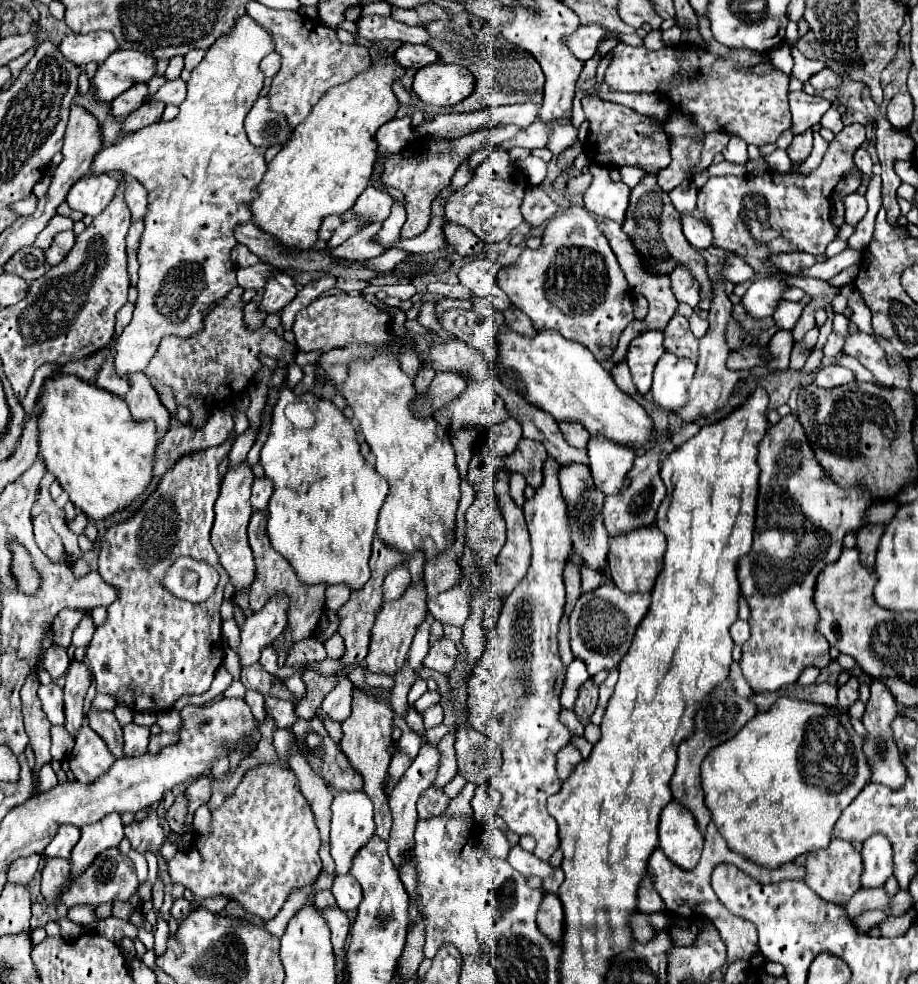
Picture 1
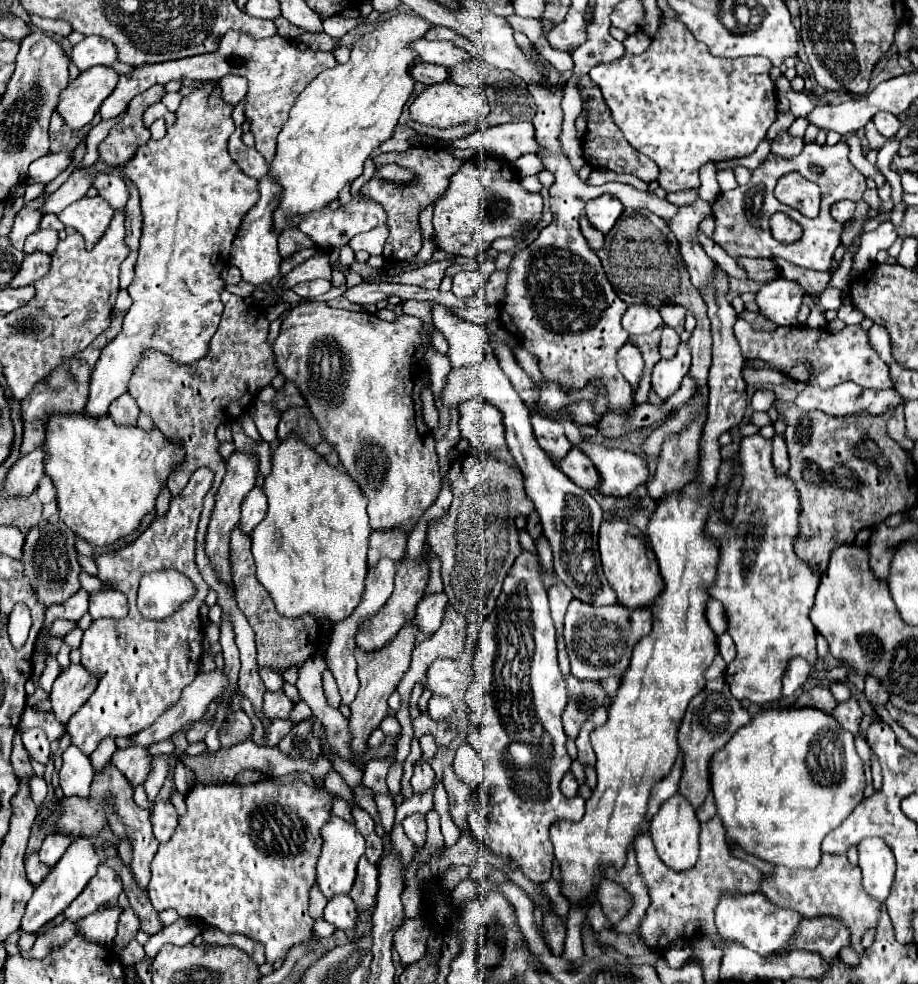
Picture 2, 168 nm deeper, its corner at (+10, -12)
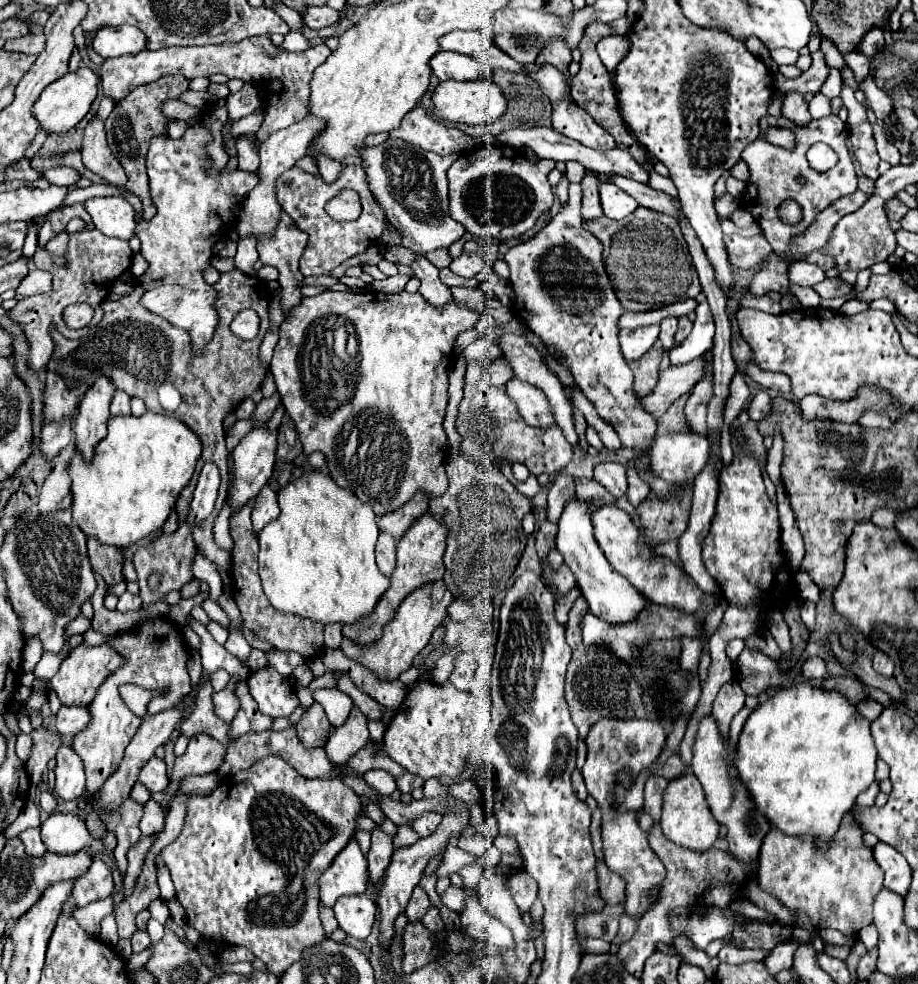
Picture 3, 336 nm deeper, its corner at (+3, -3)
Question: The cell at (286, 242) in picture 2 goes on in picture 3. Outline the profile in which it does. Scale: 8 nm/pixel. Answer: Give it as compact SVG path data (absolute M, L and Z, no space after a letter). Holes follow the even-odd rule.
M281 211L281 219L279 219L279 225L275 227L273 235L267 235L267 237L261 237L257 239L257 251L259 251L259 261L265 263L265 265L271 265L279 271L279 285L281 285L281 291L279 291L279 297L281 297L281 309L283 309L283 315L289 317L289 311L293 309L293 305L301 303L301 285L303 285L303 275L299 271L299 259L303 255L303 249L307 245L307 235L295 227L293 219Z

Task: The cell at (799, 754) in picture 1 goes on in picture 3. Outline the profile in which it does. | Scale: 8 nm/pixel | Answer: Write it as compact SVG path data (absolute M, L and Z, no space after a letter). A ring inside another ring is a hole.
M793 683L779 689L749 715L739 737L735 759L741 781L771 825L787 835L815 835L821 849L827 847L843 815L855 805L857 795L875 781L875 765L877 749L869 733L869 721L841 693L825 691L809 683Z

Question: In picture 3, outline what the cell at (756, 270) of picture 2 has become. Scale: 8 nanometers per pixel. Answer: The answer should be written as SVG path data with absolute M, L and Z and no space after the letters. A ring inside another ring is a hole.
M725 235L725 251L729 251L729 263L739 269L759 269L761 261L771 253L771 245L763 235L745 239L739 235Z

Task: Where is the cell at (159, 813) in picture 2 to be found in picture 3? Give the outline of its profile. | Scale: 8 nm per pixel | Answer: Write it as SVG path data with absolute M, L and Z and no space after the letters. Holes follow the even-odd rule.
M149 799L145 805L143 805L143 817L139 821L139 829L141 829L141 835L143 837L149 837L151 833L157 833L165 827L165 813L161 811L161 805L155 803L153 799Z

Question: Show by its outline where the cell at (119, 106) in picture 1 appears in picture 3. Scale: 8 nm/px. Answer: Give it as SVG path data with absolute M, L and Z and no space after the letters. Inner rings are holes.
M253 37L243 39L239 43L223 43L223 45L203 45L203 47L167 47L159 51L141 51L137 55L125 55L117 59L105 59L105 63L97 69L101 87L105 95L121 101L131 89L145 85L149 81L157 81L163 75L183 75L187 79L195 77L211 77L215 73L223 73L229 79L241 79L247 83L269 83L267 95L267 111L261 129L257 131L257 139L265 141L271 133L301 121L309 113L309 81L313 77L315 67L325 63L331 55L327 45L315 45L301 53L287 53L275 47L269 37Z

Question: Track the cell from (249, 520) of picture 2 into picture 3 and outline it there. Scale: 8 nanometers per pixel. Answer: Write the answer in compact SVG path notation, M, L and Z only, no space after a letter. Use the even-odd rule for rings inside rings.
M265 485L259 495L255 497L255 507L251 513L251 521L253 521L253 529L255 533L259 533L269 521L277 519L279 515L279 505L277 505L277 491L271 485Z

